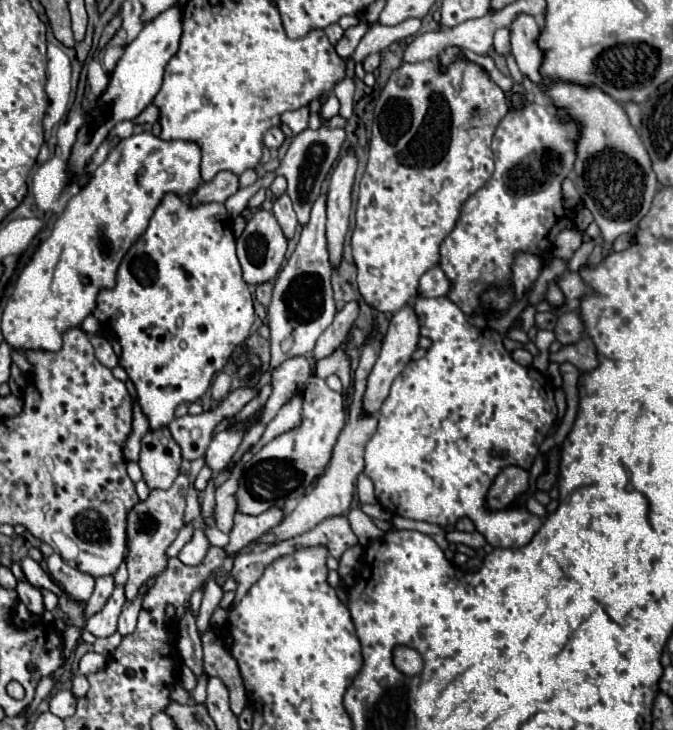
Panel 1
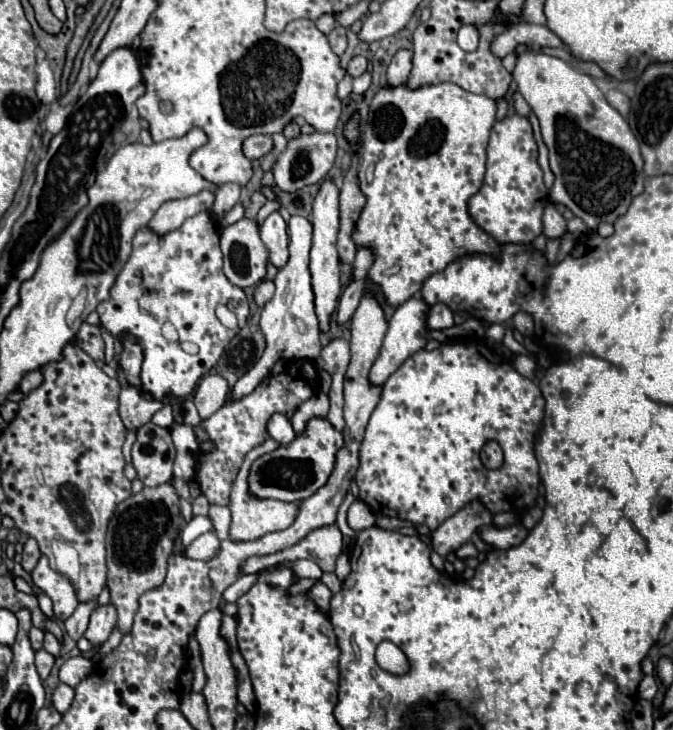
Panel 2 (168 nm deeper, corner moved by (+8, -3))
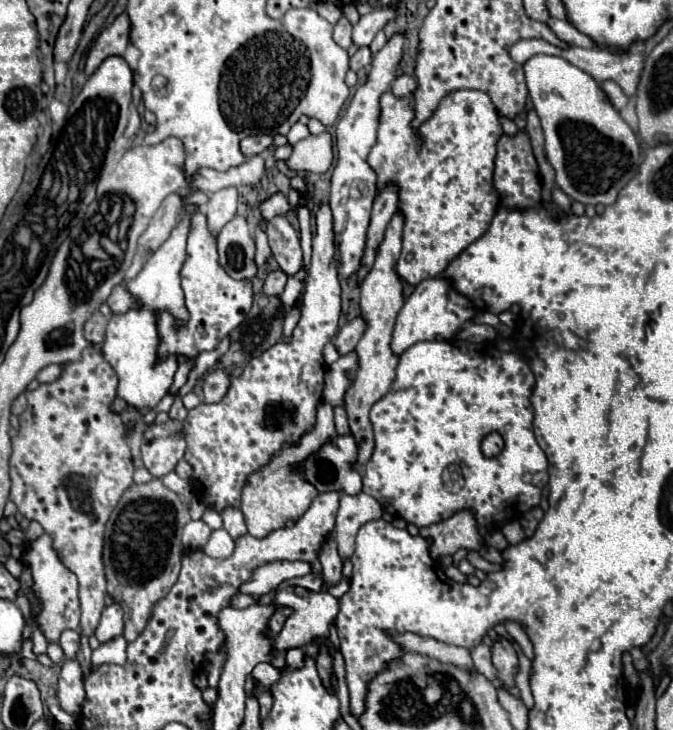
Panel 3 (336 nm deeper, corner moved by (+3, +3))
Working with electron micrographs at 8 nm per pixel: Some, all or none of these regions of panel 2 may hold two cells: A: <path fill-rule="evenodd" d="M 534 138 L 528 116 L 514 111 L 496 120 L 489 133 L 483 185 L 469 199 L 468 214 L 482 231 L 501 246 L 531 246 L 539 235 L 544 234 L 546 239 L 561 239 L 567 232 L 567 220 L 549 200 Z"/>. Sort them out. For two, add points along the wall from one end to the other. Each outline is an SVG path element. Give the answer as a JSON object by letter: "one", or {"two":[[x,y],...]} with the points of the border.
{"A":{"two":[[550,201],[544,207],[542,213],[543,233]]}}

